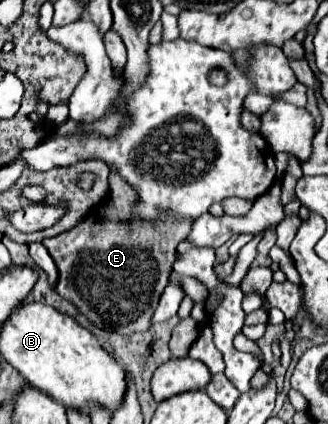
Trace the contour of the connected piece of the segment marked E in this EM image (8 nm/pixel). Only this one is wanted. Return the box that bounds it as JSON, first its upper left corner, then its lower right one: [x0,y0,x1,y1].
[43,170,191,336]

